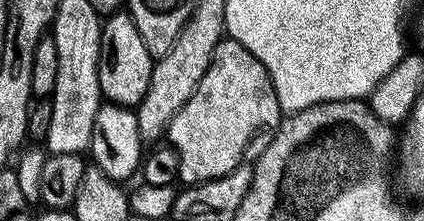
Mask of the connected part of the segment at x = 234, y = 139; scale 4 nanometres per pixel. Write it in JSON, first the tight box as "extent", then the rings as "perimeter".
{"extent":[166,37,281,185],"perimeter":[[[231,37],[221,39],[214,49],[210,69],[206,69],[202,81],[198,81],[198,89],[194,89],[190,101],[186,101],[186,105],[182,105],[178,113],[174,113],[166,132],[167,142],[178,153],[179,182],[191,185],[226,177],[226,173],[244,164],[251,151],[253,156],[259,157],[266,145],[270,145],[281,122],[278,93],[274,93],[274,85],[266,65],[262,65],[262,61],[258,61],[258,57],[254,57],[254,53],[250,53],[250,49],[246,49],[238,40]]]}

